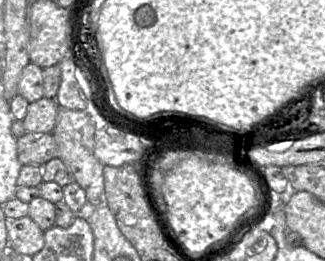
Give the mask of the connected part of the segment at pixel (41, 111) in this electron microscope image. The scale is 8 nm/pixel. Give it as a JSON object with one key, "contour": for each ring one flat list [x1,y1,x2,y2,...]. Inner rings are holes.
{"contour":[[43,97,28,105,24,128,32,133,52,133,56,125,59,105,55,99]]}

